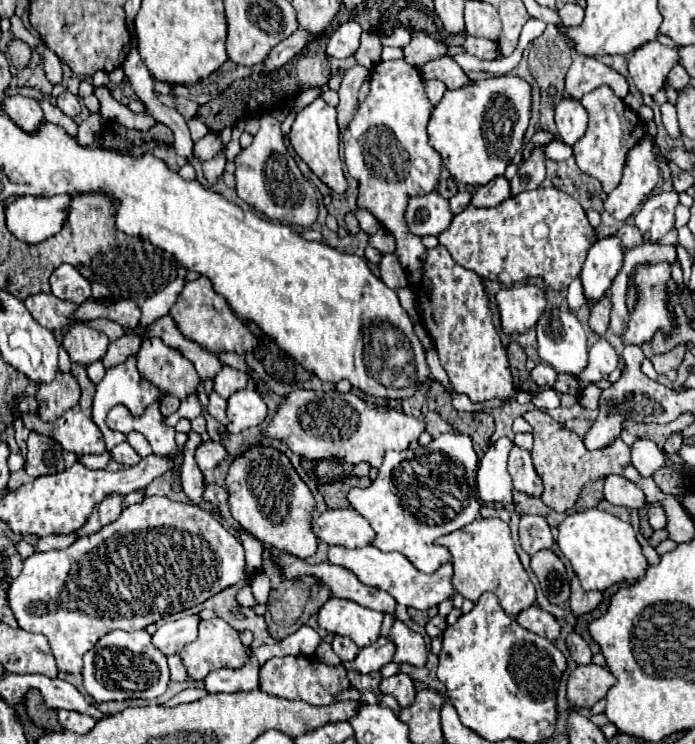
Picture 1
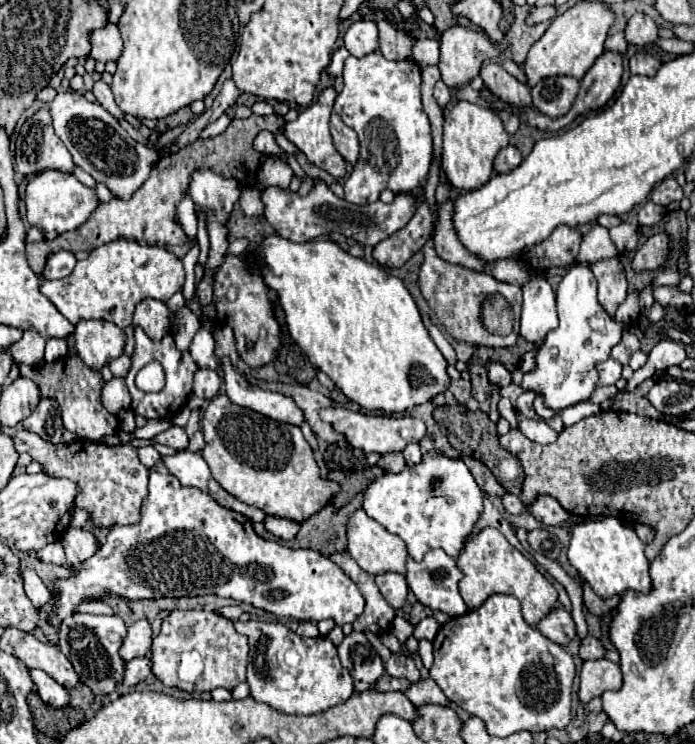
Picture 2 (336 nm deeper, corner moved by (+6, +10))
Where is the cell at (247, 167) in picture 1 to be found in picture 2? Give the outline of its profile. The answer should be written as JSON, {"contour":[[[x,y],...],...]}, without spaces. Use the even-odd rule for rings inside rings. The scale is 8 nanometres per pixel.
{"contour":[[[316,180],[316,186],[304,198],[292,190],[268,186],[262,190],[262,204],[266,208],[264,216],[274,226],[276,234],[290,242],[310,242],[320,234],[340,232],[348,238],[354,238],[362,246],[366,244],[376,246],[378,242],[382,242],[384,238],[392,236],[394,232],[402,230],[408,224],[408,220],[416,214],[418,196],[414,192],[408,192],[408,194],[396,194],[390,204],[376,200],[366,206],[356,206],[334,196],[322,180]]]}

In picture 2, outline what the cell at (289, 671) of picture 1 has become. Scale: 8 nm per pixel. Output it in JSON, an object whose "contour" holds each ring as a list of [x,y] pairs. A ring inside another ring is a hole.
{"contour":[[[236,622],[236,630],[248,636],[250,658],[248,658],[248,686],[250,696],[258,702],[272,706],[284,714],[318,714],[324,712],[354,694],[354,678],[350,670],[340,664],[336,646],[322,636],[316,638],[300,638],[286,626],[278,622]]]}

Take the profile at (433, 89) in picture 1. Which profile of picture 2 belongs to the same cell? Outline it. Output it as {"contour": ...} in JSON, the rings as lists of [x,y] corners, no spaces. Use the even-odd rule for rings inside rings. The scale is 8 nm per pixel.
{"contour":[[[438,80],[436,86],[434,86],[434,98],[436,98],[436,102],[438,102],[442,108],[448,106],[448,102],[450,102],[450,90],[448,90],[448,86],[446,86],[442,80]]]}

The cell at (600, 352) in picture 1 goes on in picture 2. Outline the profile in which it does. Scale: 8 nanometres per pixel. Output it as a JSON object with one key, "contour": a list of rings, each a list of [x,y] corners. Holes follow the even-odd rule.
{"contour":[[[608,358],[596,364],[596,372],[598,372],[598,384],[616,384],[620,380],[622,364],[614,358]]]}

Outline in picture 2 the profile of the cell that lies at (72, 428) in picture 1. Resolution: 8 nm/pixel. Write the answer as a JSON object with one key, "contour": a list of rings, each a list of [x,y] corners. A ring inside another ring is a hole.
{"contour":[[[68,354],[66,358],[60,358],[50,364],[44,362],[40,366],[18,364],[18,370],[22,378],[34,380],[40,390],[40,398],[54,398],[60,404],[62,424],[66,430],[78,434],[84,440],[98,440],[120,430],[116,416],[108,414],[100,404],[100,390],[104,384],[102,374],[96,368],[88,368],[76,354]]]}

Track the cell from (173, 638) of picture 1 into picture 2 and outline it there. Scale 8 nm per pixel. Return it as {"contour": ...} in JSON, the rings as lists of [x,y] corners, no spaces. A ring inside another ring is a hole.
{"contour":[[[142,618],[128,628],[128,638],[122,644],[122,658],[132,660],[138,656],[146,656],[152,650],[152,624]]]}

